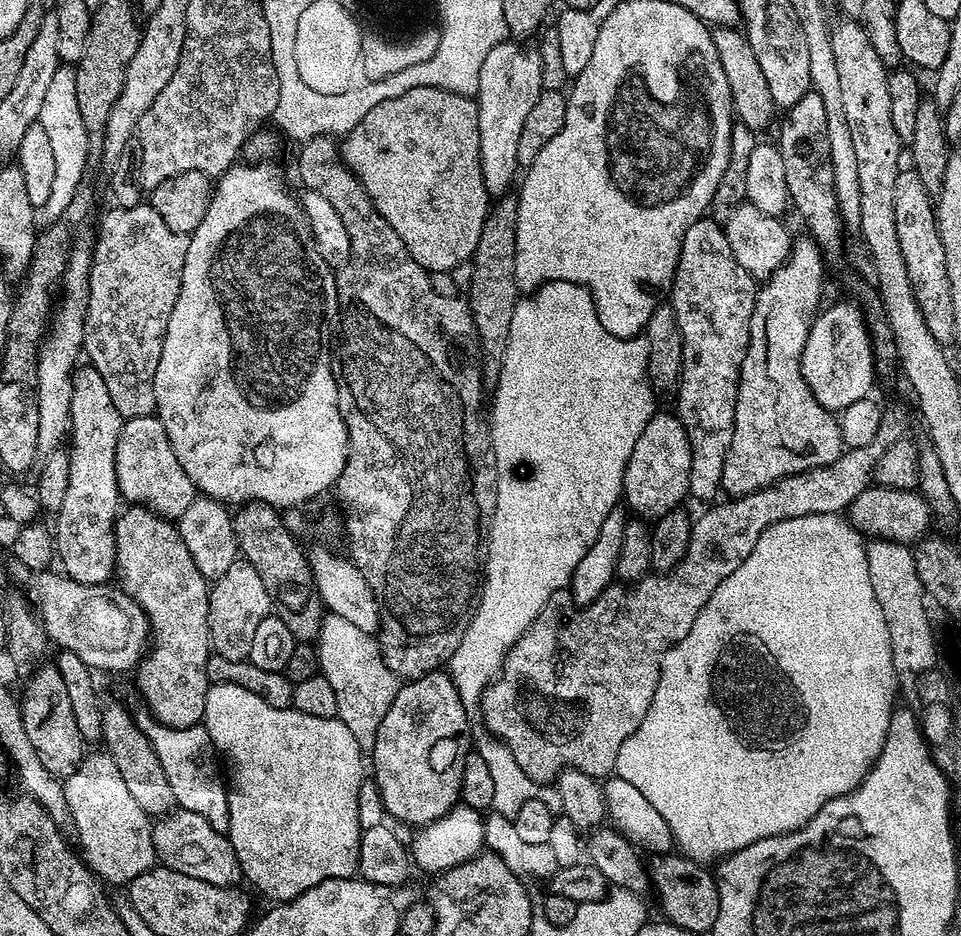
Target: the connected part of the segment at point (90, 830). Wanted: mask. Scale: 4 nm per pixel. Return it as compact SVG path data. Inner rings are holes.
M85 755L78 770L68 776L63 785L66 803L77 827L82 859L101 881L126 886L138 878L138 874L151 870L157 863L152 838L153 821L138 806L109 755Z

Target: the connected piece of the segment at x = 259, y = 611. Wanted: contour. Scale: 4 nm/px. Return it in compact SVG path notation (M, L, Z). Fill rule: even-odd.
M237 559L234 566L230 566L230 570L226 570L226 574L222 574L222 578L211 581L210 591L208 593L208 625L210 626L210 638L212 639L212 652L222 658L230 658L230 662L238 662L239 660L248 659L250 654L250 645L254 643L254 634L258 630L258 625L262 623L262 618L266 618L273 611L272 599L270 594L266 594L266 586L262 583L262 577L258 574L258 570L254 570L254 566L247 560Z

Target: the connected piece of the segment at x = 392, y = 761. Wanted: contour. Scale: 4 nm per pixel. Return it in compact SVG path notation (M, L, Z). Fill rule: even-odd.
M437 670L431 672L417 680L407 681L407 683L400 688L394 698L394 702L390 706L390 710L386 710L386 718L382 718L382 726L378 726L378 738L374 742L374 750L370 753L370 772L375 779L378 790L382 794L384 811L391 819L393 816L394 819L401 820L404 824L423 826L434 822L438 818L442 818L451 808L456 807L460 800L462 770L466 766L466 758L474 744L474 733L472 734L472 728L468 725L468 718L470 718L470 712L464 708L462 698L459 697L458 690L455 689L454 682L451 680L447 671Z

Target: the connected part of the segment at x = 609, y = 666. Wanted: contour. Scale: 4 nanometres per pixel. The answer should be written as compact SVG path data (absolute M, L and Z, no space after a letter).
M885 403L880 410L880 429L878 434L874 434L874 438L869 444L849 447L837 460L821 468L811 468L805 472L787 476L770 486L759 488L745 496L725 499L725 504L716 502L705 507L708 509L700 517L697 515L692 521L690 542L682 562L678 562L678 566L674 566L669 572L643 576L641 580L635 581L631 586L620 586L624 588L619 588L619 586L607 588L593 604L585 604L583 607L573 604L571 591L561 590L553 594L550 602L546 602L546 606L538 614L538 618L534 618L532 625L524 631L522 636L518 638L518 642L514 642L512 649L505 654L504 664L500 668L499 675L485 689L478 705L478 712L484 715L484 724L488 727L485 729L509 748L515 761L534 782L551 785L561 771L566 768L582 770L582 774L590 774L597 778L611 777L616 771L618 750L622 750L622 742L626 742L626 738L630 738L630 734L634 734L634 730L638 730L638 726L642 726L642 718L646 718L646 710L650 706L650 702L654 702L654 690L658 690L658 678L662 670L664 655L679 640L686 638L686 634L694 631L694 618L698 618L702 606L706 606L706 602L710 602L710 594L714 594L714 590L718 590L720 583L730 574L734 574L734 570L738 570L738 566L742 566L742 562L746 562L746 558L750 558L750 550L754 550L754 546L758 546L758 538L762 538L762 534L766 534L766 530L770 526L783 520L802 518L810 514L843 513L852 505L854 498L858 498L858 494L862 494L862 490L866 490L873 483L876 475L876 464L882 458L882 454L886 454L886 450L893 442L903 440L908 435L907 406Z

